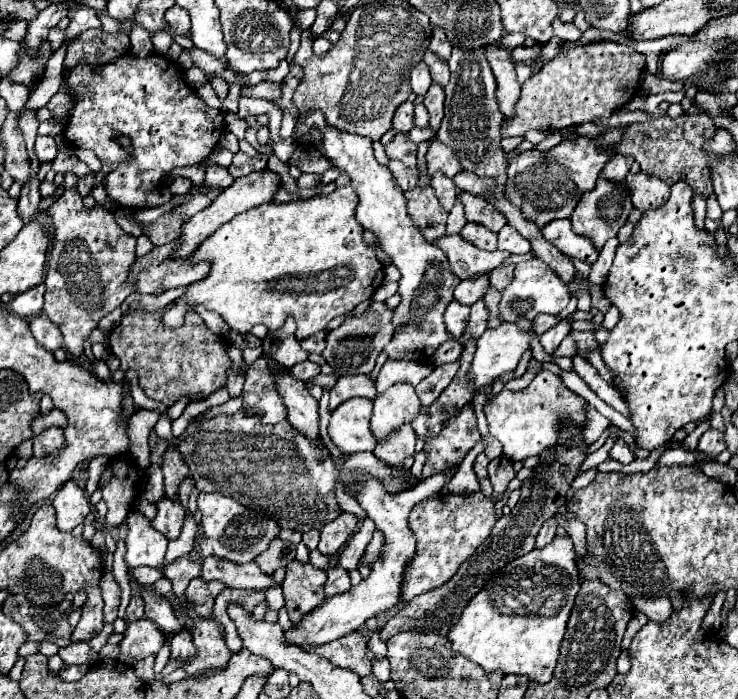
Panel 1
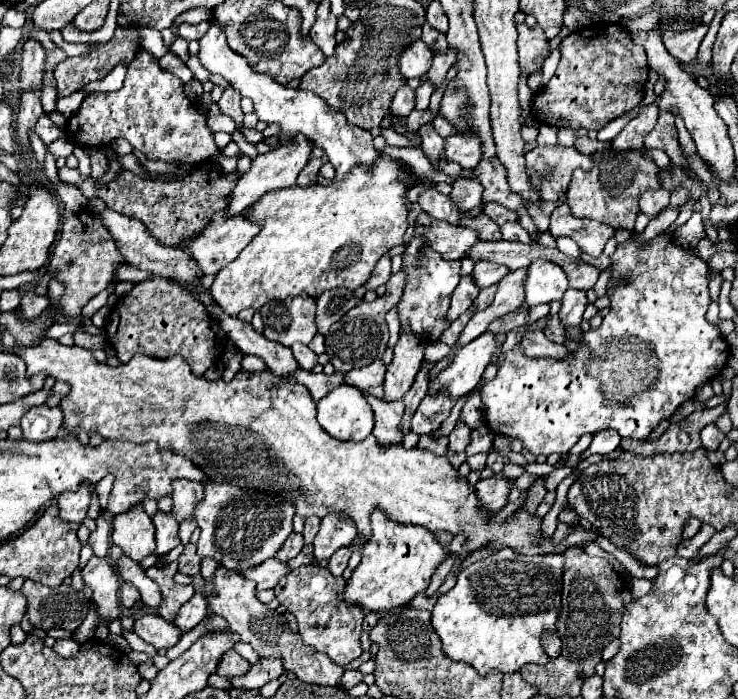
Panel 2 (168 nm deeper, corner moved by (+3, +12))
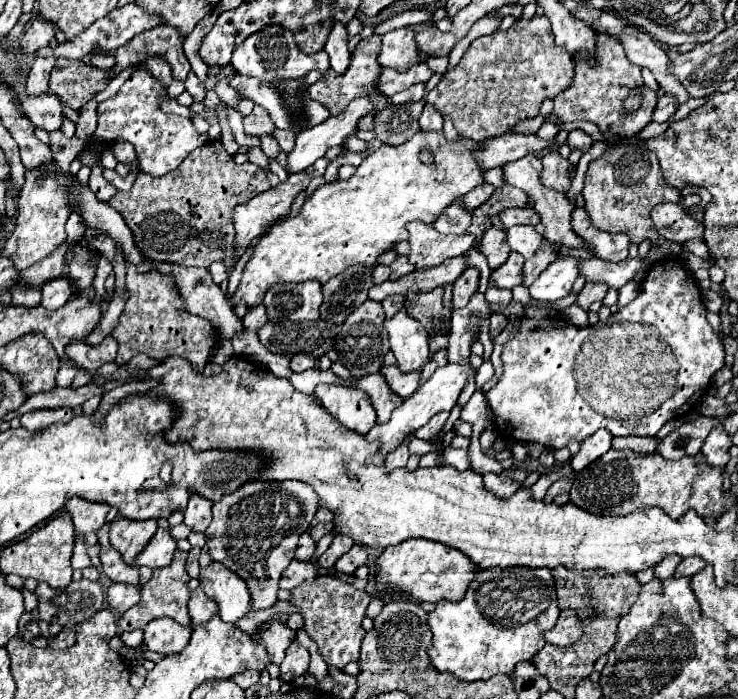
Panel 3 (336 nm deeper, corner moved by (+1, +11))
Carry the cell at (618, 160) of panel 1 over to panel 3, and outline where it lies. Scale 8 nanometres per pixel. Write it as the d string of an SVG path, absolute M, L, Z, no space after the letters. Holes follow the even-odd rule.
M663 95L663 97L659 99L659 103L657 103L655 111L653 111L653 121L657 121L657 123L667 121L667 119L669 119L669 117L675 113L675 109L677 109L675 101L671 101L671 97Z

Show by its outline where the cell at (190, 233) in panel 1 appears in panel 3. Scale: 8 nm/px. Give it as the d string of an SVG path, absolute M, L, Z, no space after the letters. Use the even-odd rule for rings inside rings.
M361 97L351 101L341 115L329 117L323 125L297 133L295 147L287 153L287 173L305 171L319 157L323 157L329 147L341 145L341 141L357 129L357 121L365 113L371 113L371 101Z

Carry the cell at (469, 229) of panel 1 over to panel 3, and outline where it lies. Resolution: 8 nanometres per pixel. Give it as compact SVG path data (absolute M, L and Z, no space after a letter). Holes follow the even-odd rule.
M489 227L483 233L483 239L479 243L479 251L487 257L491 269L499 267L509 257L509 253L511 253L511 249L507 245L505 231L503 229L497 229L497 227Z

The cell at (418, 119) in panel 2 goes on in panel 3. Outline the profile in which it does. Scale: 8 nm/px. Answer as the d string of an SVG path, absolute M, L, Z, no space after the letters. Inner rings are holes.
M547 17L517 19L507 31L475 39L459 65L443 75L439 85L427 93L425 103L449 117L459 135L473 141L505 135L525 117L539 115L541 101L555 97L571 83L573 59L553 43Z

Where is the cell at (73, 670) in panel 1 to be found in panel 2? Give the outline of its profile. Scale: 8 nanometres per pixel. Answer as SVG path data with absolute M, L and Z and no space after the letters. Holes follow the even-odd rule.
M73 638L55 640L55 646L53 646L53 650L55 650L57 654L61 654L63 658L71 658L71 656L75 656L75 654L77 654L77 650L79 650L79 644L77 644Z

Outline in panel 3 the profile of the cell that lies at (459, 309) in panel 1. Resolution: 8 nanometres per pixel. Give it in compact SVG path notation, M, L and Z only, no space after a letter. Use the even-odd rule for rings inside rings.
M475 267L465 269L453 287L453 309L465 307L471 295L477 291L477 287L479 287L479 271Z

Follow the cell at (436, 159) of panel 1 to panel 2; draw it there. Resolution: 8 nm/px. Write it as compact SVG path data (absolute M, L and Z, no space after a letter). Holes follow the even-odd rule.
M457 134L445 140L445 154L451 162L461 164L461 168L475 168L483 156L481 140L473 134Z

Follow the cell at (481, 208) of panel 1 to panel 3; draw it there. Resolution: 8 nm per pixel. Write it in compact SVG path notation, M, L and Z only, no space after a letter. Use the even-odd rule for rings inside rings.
M531 207L523 209L505 209L499 213L499 219L503 221L503 227L509 229L513 225L537 225L539 217L533 213Z

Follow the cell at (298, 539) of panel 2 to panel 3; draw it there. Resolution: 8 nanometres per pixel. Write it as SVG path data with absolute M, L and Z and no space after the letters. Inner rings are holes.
M303 533L299 537L299 547L295 551L295 559L297 561L309 561L313 551L315 551L315 541L309 537L309 533Z

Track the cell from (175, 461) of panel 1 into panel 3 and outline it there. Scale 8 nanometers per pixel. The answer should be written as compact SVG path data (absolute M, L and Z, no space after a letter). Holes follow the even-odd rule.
M191 493L187 509L185 509L185 525L189 525L193 531L205 531L211 523L211 501L201 497L199 493Z

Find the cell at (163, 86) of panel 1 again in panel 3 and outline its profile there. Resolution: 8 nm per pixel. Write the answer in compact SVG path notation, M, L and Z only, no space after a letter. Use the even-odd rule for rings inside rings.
M137 67L115 97L99 103L97 129L93 133L93 139L99 143L125 139L133 143L139 159L139 169L143 173L149 173L153 177L167 175L169 171L177 169L191 151L207 145L209 137L205 133L199 133L191 119L173 113L163 113L159 107L161 99L169 99L163 81L153 77L145 67Z

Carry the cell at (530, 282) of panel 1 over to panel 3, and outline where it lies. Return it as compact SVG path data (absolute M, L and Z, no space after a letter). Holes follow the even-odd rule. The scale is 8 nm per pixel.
M575 257L557 259L539 275L539 279L531 285L529 293L533 299L539 301L557 301L569 295L571 285L577 277L579 277L579 269Z

